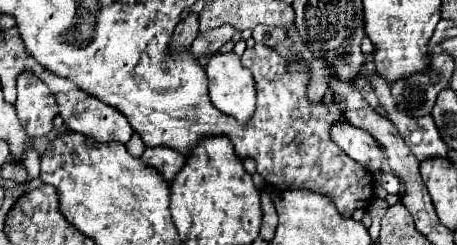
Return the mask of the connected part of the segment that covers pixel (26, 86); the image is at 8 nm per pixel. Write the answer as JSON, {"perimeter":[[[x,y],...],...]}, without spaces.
{"perimeter":[[[25,71],[17,79],[17,115],[31,137],[47,135],[53,129],[53,119],[57,117],[57,101],[49,87],[39,81],[33,73]]]}

